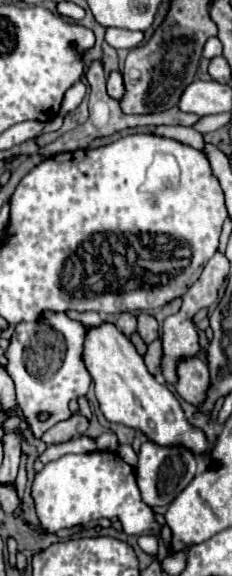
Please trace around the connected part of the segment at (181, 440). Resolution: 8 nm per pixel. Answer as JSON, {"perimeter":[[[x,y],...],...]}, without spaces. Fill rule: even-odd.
{"perimeter":[[[112,322],[86,328],[82,358],[88,374],[92,376],[100,408],[110,422],[120,422],[142,430],[160,446],[186,446],[196,454],[202,454],[210,448],[202,430],[196,430],[186,420],[176,396],[164,384],[156,382],[156,378],[146,370],[144,360],[136,352],[134,344]]]}

